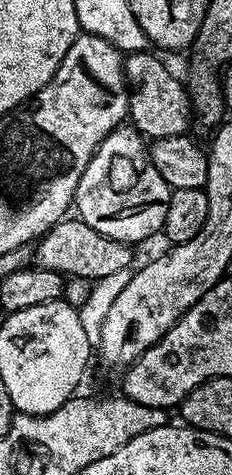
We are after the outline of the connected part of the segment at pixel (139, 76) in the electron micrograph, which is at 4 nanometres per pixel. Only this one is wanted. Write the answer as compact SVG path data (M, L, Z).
M152 51L129 52L124 57L124 79L128 82L128 117L136 132L145 138L179 137L189 132L188 90L185 82L181 78L179 81L155 55Z

